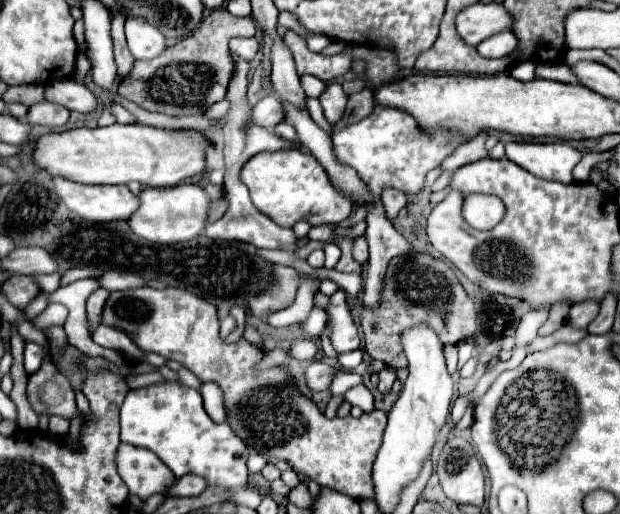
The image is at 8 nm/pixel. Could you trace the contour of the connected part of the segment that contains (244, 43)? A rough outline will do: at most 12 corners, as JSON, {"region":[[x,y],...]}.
{"region":[[233,38],[229,48],[243,60],[253,60],[257,38]]}

